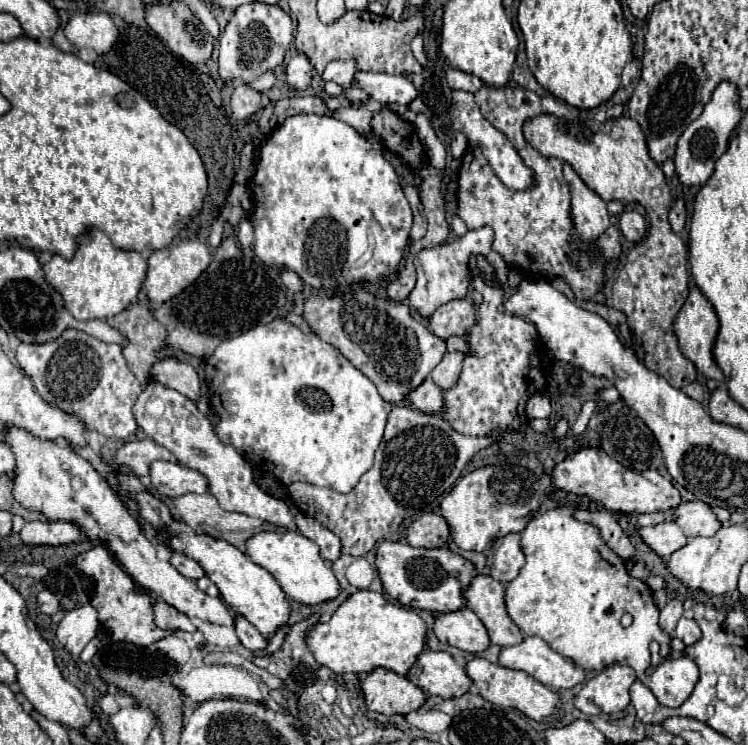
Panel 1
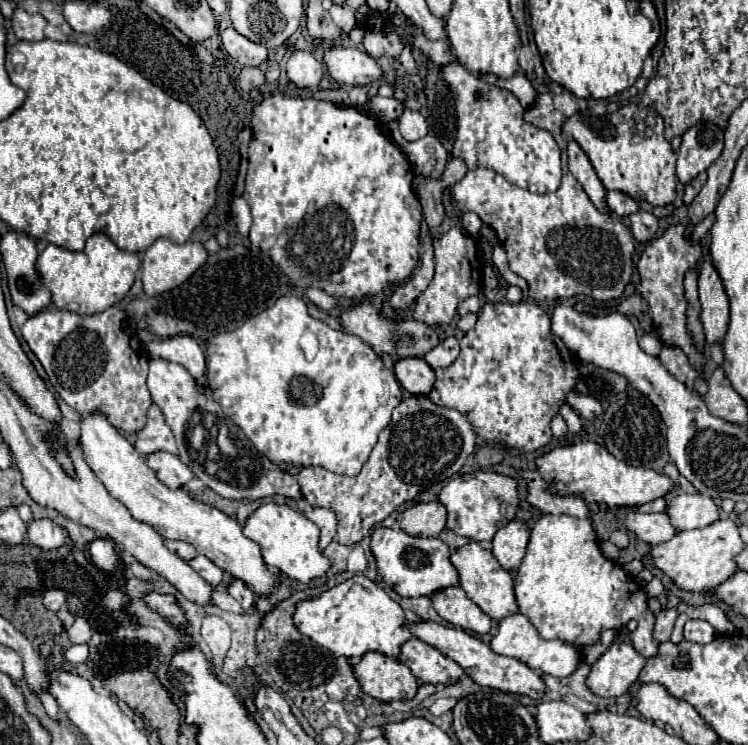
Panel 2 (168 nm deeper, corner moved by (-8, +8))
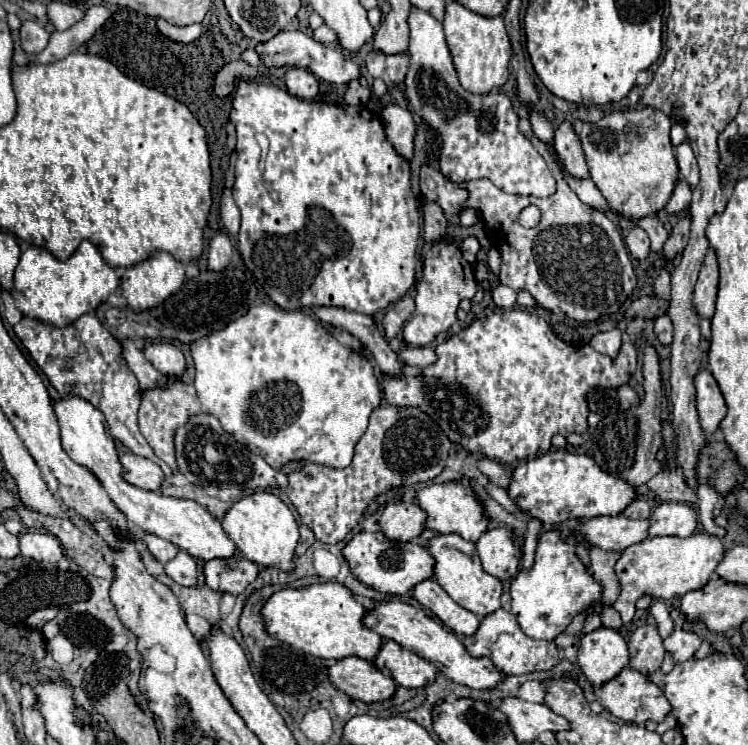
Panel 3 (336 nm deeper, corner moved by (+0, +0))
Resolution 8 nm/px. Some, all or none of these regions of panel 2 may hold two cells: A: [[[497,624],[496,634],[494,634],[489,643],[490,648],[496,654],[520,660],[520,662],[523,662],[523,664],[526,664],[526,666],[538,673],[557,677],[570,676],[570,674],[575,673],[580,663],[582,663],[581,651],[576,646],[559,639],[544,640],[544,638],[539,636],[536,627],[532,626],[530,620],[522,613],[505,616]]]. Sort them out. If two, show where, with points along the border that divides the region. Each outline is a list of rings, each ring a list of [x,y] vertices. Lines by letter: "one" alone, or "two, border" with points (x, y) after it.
A: one

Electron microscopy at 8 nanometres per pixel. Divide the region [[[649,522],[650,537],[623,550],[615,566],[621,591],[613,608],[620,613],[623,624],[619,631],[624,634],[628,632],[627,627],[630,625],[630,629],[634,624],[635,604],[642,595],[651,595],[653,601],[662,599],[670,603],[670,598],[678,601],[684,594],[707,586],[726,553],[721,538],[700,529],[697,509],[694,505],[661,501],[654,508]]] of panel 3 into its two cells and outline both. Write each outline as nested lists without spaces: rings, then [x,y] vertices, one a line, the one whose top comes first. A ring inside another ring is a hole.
[[[661,501],[650,515],[649,522],[650,537],[688,538],[700,530],[696,506],[686,503]]]
[[[700,529],[688,538],[678,538],[678,536],[649,537],[635,546],[629,546],[623,550],[621,558],[618,559],[615,566],[621,591],[613,605],[613,608],[620,613],[623,623],[619,631],[625,634],[628,632],[626,631],[627,627],[630,625],[630,629],[634,624],[635,604],[642,595],[651,595],[653,601],[662,599],[664,602],[670,603],[670,598],[675,598],[674,601],[678,601],[684,594],[707,586],[726,553],[720,539]]]

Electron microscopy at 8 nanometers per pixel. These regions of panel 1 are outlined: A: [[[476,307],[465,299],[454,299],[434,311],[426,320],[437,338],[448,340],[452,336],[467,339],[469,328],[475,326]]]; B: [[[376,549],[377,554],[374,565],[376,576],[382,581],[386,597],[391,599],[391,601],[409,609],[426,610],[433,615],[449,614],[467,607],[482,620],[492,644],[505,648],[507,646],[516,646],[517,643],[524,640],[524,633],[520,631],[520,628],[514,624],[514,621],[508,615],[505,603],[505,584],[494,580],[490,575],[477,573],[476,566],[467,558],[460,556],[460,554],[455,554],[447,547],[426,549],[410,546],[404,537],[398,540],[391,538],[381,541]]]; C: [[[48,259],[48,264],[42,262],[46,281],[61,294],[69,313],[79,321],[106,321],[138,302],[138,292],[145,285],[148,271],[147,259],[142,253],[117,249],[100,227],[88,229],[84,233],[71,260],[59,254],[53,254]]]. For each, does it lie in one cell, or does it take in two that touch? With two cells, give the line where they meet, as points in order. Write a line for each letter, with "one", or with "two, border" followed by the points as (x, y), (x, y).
A: one
B: two, border (476, 572), (463, 592), (466, 606)
C: one

